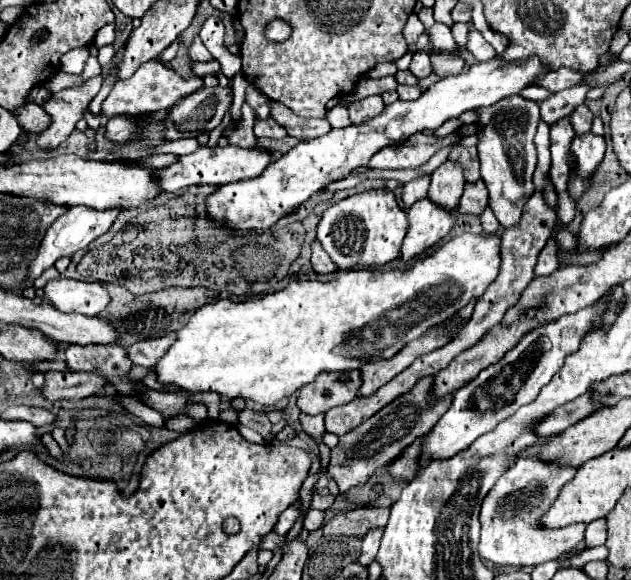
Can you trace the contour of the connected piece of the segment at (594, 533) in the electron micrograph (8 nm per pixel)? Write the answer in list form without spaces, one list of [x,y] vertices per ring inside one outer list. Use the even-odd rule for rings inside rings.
[[[605,518],[593,520],[593,522],[587,526],[587,530],[585,530],[585,544],[587,544],[589,548],[601,546],[601,544],[605,544],[605,538],[607,538]]]

